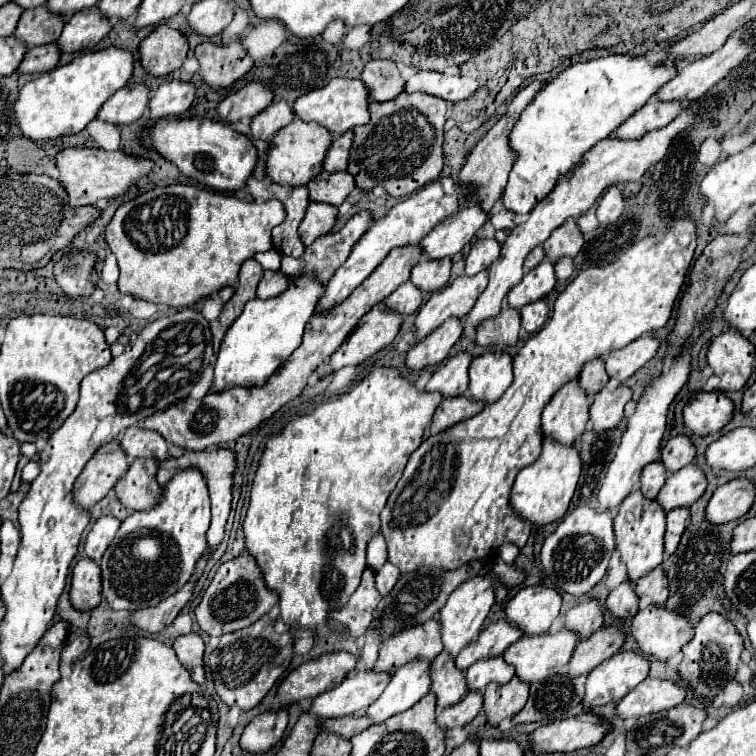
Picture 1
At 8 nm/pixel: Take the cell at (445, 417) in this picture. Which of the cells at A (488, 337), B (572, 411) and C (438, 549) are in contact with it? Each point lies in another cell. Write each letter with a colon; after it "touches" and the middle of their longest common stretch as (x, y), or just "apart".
A: apart
B: apart
C: touches (456, 424)

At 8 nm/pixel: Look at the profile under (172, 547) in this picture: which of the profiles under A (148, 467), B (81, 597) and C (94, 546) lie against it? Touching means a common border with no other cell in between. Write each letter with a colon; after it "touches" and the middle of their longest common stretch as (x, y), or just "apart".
A: touches (151, 507)
B: touches (101, 580)
C: touches (111, 541)

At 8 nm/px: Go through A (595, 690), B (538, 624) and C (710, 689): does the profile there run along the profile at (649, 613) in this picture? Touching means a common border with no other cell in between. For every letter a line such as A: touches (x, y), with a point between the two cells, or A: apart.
A: touches (643, 655)
B: apart
C: touches (688, 641)

